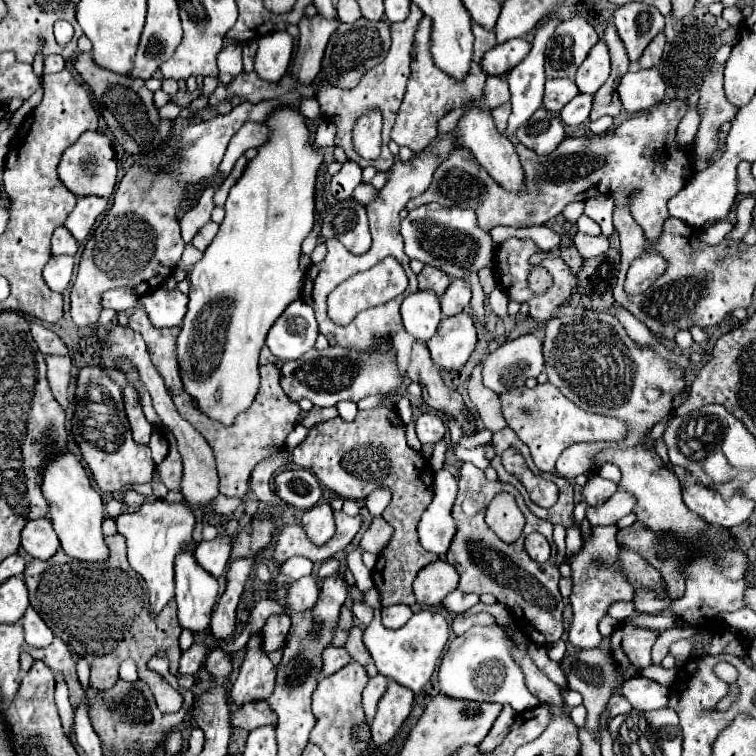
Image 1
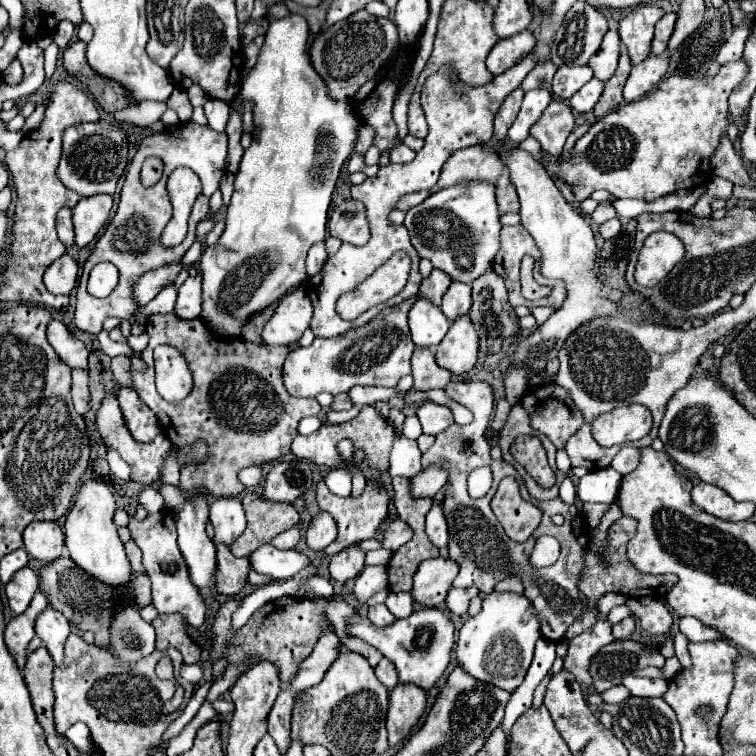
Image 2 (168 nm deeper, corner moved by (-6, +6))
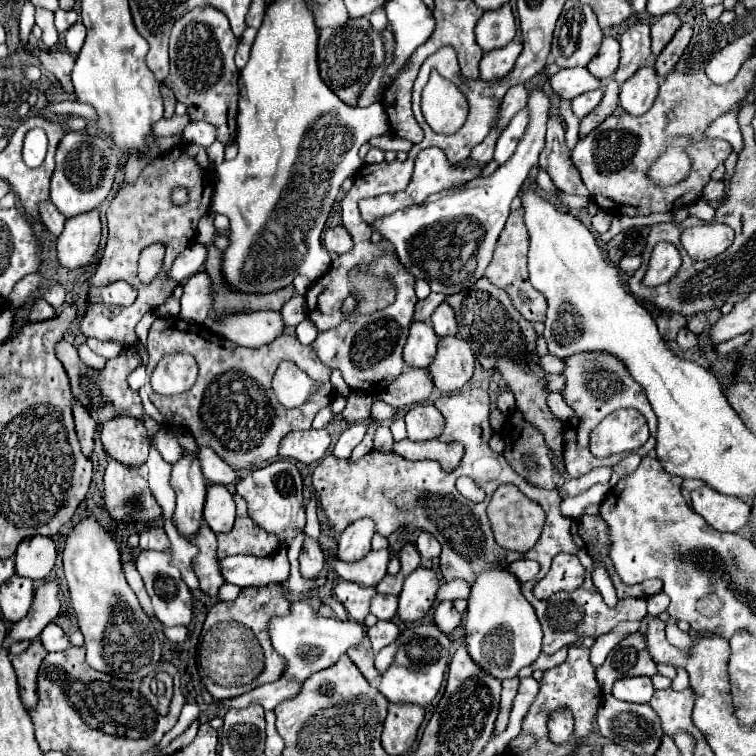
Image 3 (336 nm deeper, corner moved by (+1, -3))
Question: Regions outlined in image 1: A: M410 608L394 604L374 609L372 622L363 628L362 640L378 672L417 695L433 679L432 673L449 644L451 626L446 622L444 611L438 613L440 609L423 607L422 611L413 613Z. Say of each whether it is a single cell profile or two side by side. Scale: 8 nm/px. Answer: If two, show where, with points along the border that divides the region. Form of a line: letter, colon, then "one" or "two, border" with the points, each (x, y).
A: two, border (381, 609), (380, 620), (388, 628), (398, 628), (413, 613)

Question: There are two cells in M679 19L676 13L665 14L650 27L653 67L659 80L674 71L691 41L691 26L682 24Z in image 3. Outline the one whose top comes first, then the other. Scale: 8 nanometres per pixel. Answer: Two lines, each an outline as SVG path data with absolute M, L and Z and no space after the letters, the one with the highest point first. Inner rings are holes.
M669 13L659 17L659 20L650 27L651 51L653 58L656 58L664 50L665 46L671 42L673 36L682 25L676 13Z
M682 24L675 33L675 36L673 36L671 42L665 46L659 56L654 58L653 67L657 72L659 80L664 79L671 71L674 71L675 65L679 63L683 52L689 46L692 34L693 30L691 26Z

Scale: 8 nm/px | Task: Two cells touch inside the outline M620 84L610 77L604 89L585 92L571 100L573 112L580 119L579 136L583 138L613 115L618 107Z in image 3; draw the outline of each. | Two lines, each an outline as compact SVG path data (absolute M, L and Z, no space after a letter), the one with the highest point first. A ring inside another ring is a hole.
M610 77L604 85L604 96L601 102L585 118L580 119L579 136L583 138L604 122L608 116L613 115L618 107L620 84Z
M604 89L591 90L585 92L571 100L573 112L579 119L585 118L589 112L593 111L595 107L601 102L604 96Z

